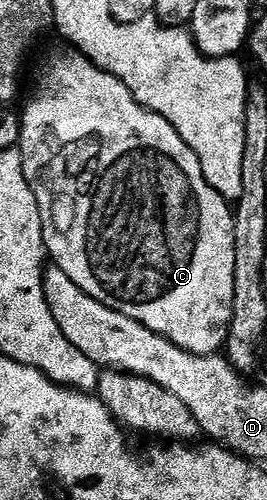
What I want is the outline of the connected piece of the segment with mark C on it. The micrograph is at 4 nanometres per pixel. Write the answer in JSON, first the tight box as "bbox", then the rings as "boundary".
{"bbox":[18,51,235,357],"boundary":[[[78,51],[59,53],[47,65],[47,70],[39,77],[39,90],[35,98],[21,113],[19,126],[18,151],[23,157],[25,179],[37,199],[37,207],[41,211],[43,224],[43,244],[48,258],[81,287],[85,295],[97,299],[105,307],[118,313],[129,315],[137,323],[149,327],[157,335],[169,339],[177,347],[195,353],[199,357],[210,357],[218,354],[227,344],[229,326],[233,315],[233,267],[235,266],[235,248],[233,247],[233,223],[235,214],[232,206],[220,193],[212,187],[201,171],[201,163],[197,155],[177,135],[177,131],[164,117],[145,108],[113,75],[97,66]]]}

